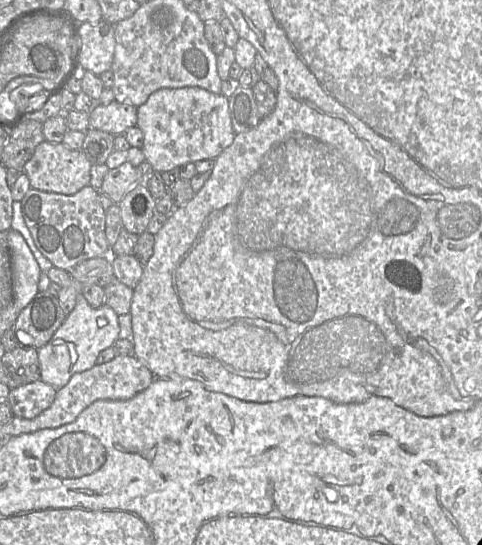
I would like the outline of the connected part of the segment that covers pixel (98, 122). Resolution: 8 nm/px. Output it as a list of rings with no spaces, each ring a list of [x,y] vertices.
[[[116,100],[107,105],[99,104],[89,114],[90,127],[112,135],[137,125],[137,108]]]

